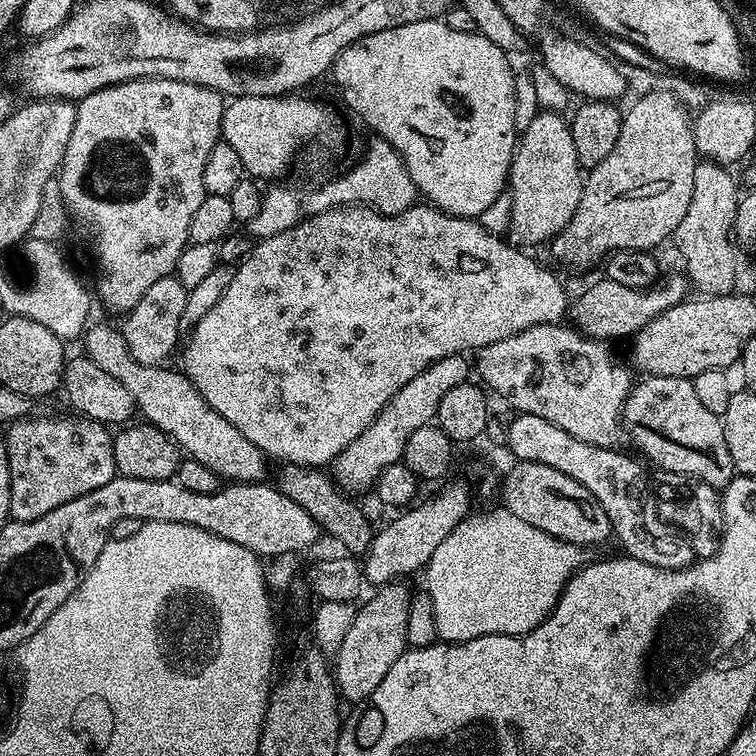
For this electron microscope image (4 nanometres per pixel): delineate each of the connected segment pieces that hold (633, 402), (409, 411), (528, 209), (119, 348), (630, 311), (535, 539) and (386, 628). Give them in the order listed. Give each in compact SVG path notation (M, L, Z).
M644 376L641 381L626 398L622 417L623 431L627 439L629 436L636 443L635 451L649 465L657 464L662 471L672 472L668 474L701 480L711 488L722 490L734 475L730 450L726 450L723 419L702 406L691 380Z
M463 355L447 356L422 370L418 378L410 378L410 382L406 382L406 386L402 386L402 390L398 390L398 394L394 394L394 398L390 398L386 406L382 406L374 422L370 422L370 426L366 426L366 430L362 430L362 434L358 434L358 438L354 438L354 442L350 442L350 446L346 446L346 450L336 456L334 479L337 485L352 484L353 493L360 492L363 488L371 489L386 466L401 463L410 436L419 427L431 425L435 421L440 399L454 390L454 386L469 379L470 364L464 360L467 359Z
M537 112L530 126L519 133L508 171L506 192L512 201L508 227L511 243L528 246L524 244L544 244L551 236L559 237L574 218L574 210L578 210L584 178L578 154L574 154L571 123L560 112Z
M89 323L82 335L83 355L94 362L101 370L106 370L110 378L126 386L130 398L134 398L136 412L147 423L172 437L172 441L185 457L202 462L221 481L238 484L258 484L265 479L268 472L269 457L265 456L246 434L242 434L222 414L215 412L198 394L194 382L185 376L183 371L172 369L172 366L142 366L142 362L130 354L126 338L119 327L111 328L108 324Z
M683 275L661 279L658 286L651 288L631 288L622 286L622 282L614 282L607 278L601 278L597 284L592 284L580 297L573 299L570 304L570 320L579 331L592 340L613 342L630 338L646 322L658 318L672 306L678 306L686 299L690 292L690 284Z
M497 510L484 512L481 516L470 514L446 534L426 565L426 573L432 579L430 591L437 637L444 642L459 642L479 636L525 636L552 613L568 579L584 567L584 552L581 545L562 542L509 512Z
M393 582L377 587L372 600L365 599L359 605L361 608L353 611L350 630L346 630L346 638L342 638L342 646L338 646L330 664L337 693L343 699L345 696L355 702L367 700L371 692L378 690L378 682L386 678L386 670L390 670L390 666L394 666L408 648L406 614L410 614L413 593L408 592L406 585L404 582Z

